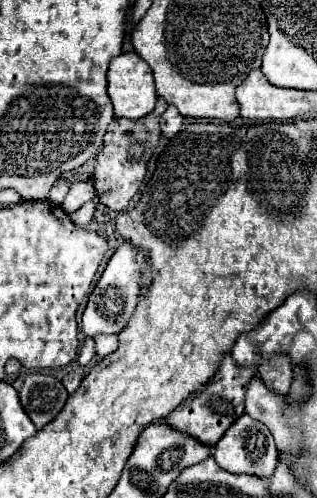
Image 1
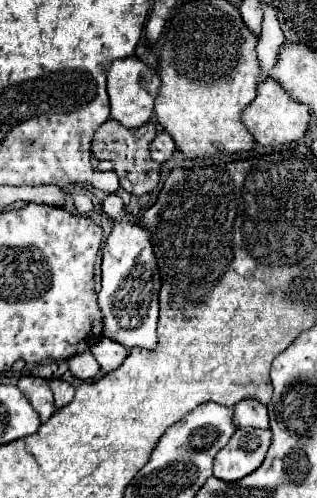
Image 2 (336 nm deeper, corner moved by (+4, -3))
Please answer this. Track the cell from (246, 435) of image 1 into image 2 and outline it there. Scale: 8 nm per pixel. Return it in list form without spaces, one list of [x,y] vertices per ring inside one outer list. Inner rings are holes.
[[[238,428],[230,442],[214,458],[214,476],[234,482],[254,472],[270,446],[272,434],[260,428]]]

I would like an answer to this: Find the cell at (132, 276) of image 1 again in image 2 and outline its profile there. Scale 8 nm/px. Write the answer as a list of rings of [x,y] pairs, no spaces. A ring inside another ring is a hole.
[[[108,194],[102,200],[102,212],[114,220],[114,228],[106,238],[102,250],[102,288],[98,292],[98,306],[102,312],[102,336],[116,340],[124,348],[154,348],[158,322],[158,292],[160,276],[152,252],[150,238],[144,228],[128,220],[124,204],[118,194]]]

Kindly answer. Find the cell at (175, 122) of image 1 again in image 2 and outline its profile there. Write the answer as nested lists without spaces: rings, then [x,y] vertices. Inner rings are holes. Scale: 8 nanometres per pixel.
[[[160,128],[158,134],[156,134],[156,138],[154,138],[154,142],[150,144],[150,156],[152,156],[152,160],[156,160],[156,162],[162,164],[162,162],[170,160],[174,148],[176,148],[174,140],[170,136],[166,136],[166,130]]]

